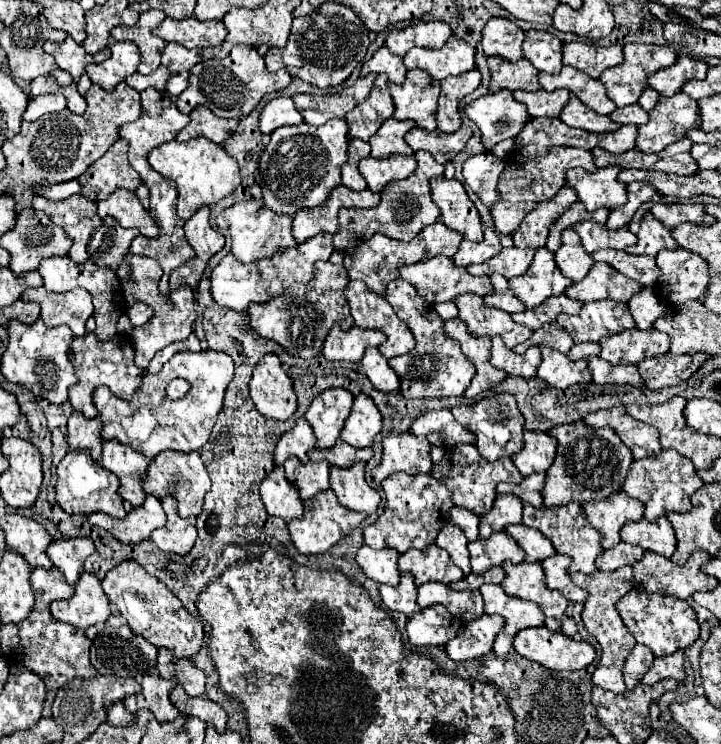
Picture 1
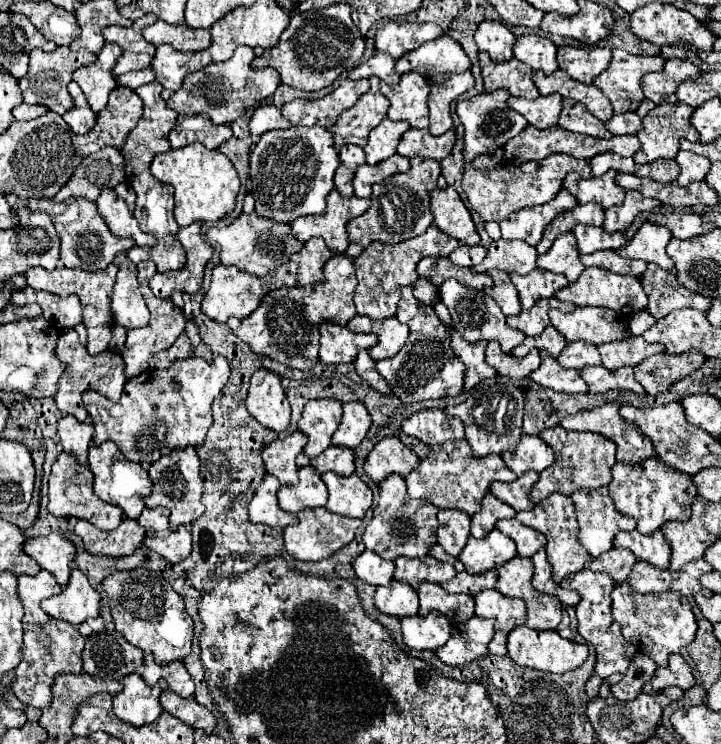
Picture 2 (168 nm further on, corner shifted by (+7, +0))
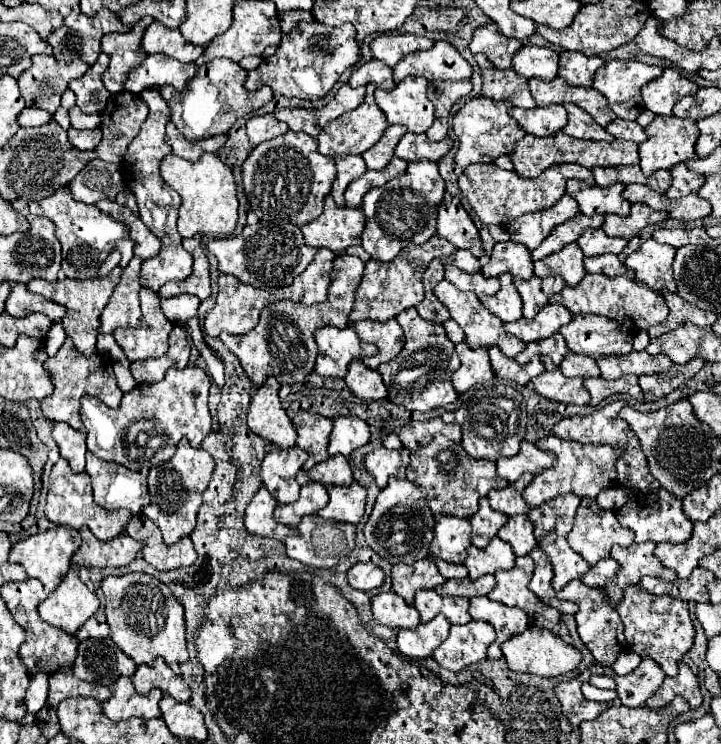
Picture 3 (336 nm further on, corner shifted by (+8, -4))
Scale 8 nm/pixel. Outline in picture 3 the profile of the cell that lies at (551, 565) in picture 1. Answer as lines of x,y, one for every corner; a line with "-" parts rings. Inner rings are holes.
535,548
531,550
529,554
535,562
535,572
533,572
533,578
529,582
529,590
541,598
547,606
553,606
557,610
561,610
563,614
575,614
577,612
577,606
575,602
567,602
567,600
559,600
555,596
555,590
551,586
551,578
553,578
553,566
549,562
549,558
545,556
545,552
541,548

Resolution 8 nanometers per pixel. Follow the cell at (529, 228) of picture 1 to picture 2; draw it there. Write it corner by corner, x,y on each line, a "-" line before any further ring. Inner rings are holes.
560,190
556,198
544,206
536,208
524,208
516,214
510,214
500,222
502,228
502,238
506,240
524,240
530,246
536,246
542,238
544,228
560,214
566,210
572,210
576,206
576,198
568,190

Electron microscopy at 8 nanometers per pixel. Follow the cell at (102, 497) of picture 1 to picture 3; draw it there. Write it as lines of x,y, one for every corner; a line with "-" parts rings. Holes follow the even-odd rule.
59,458
59,462
51,470
51,484
49,484
49,494
47,494
47,504
45,504
45,516
55,522
55,524
67,524
71,528
81,528
87,526
99,540
111,540
117,534
123,532
127,526
131,512
129,510
103,510
99,504
93,500
93,490
91,490
91,478
87,472
75,474
65,458

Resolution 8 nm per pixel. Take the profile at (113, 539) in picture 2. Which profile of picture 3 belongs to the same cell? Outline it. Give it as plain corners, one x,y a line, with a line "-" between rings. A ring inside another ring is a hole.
83,526
79,530
79,534
81,534
81,546
75,552
75,556
71,558
73,564
79,564
79,566
123,568
129,562
133,562
137,552
141,550
141,542
135,542
129,534
119,534
107,542
99,542
87,530
87,526

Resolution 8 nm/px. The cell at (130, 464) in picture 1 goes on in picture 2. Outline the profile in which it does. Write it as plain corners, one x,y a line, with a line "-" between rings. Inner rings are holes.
104,442
102,446
90,446
88,454
88,466
94,474
94,494
114,506
120,506
128,518
138,518
144,508
144,496
152,492
152,480
148,472
136,464
124,458
124,454
114,446
114,442

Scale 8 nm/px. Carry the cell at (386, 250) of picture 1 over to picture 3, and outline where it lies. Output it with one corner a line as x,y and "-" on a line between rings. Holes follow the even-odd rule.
435,234
435,236
431,236
431,240
427,240
423,246
419,246
419,254
415,254
415,252
411,252
411,248
407,248
407,250
401,250
401,254
391,262
373,262
373,258
371,258
365,264
363,282
357,288
357,296
355,296
355,304
349,314
349,320
351,322
359,322
359,320
387,322
387,320
395,318
399,312
403,312
411,306
417,306
423,300
421,276
423,276
427,264
433,258
447,256
453,252
455,252
455,246

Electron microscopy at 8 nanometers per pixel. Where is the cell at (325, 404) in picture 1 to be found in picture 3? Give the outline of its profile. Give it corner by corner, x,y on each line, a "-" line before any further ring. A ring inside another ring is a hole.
299,412
293,418
293,426
297,430
297,446
309,454
309,460
303,464
305,470
313,468
317,462
329,458
327,442
333,430
333,420
315,412

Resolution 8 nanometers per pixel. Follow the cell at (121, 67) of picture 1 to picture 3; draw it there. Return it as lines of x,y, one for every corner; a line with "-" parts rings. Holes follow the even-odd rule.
101,52
97,62
81,78
69,82
69,88
77,96
77,106
85,114
101,112
103,106
107,106
107,100
111,98
111,92
107,92
107,88
103,86
103,80
101,80
101,74
105,72
107,64
109,64
109,56
105,52

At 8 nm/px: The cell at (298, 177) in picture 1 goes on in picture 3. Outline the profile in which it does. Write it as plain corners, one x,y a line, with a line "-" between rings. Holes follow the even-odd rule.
287,132
271,142
261,142
251,150
247,162
243,162
243,188
249,200
249,208
263,222
291,222
303,226
323,212
323,200
331,192
335,180
335,162
331,156
323,156
317,150
317,140
303,132

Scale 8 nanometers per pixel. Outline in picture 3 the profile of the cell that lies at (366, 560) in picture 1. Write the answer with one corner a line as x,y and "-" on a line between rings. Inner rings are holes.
357,562
347,572
347,582
353,588
359,588
359,590
365,590
365,592
379,588
383,584
383,580
385,580
383,570
375,564
367,564
367,562

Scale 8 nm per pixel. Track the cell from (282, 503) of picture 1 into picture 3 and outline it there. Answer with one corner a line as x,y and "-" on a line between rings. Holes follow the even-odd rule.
265,486
253,496
253,500
249,502
247,510
245,510
245,528
251,534
257,536
271,536
277,540
285,540
291,534
297,534
297,528
293,526
283,526
279,522
275,522
273,518
273,510
275,510
277,502
275,498
271,498
271,492
265,490

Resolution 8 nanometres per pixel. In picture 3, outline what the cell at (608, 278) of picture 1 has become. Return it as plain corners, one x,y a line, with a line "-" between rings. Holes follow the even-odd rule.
587,274
579,286
565,286
563,292
549,298
551,304
563,304
571,314
599,314
613,320
623,322
631,330
647,330
649,326
661,324
667,318
667,306
659,294
655,294
649,286
643,286
637,280
623,276
603,276
603,274

